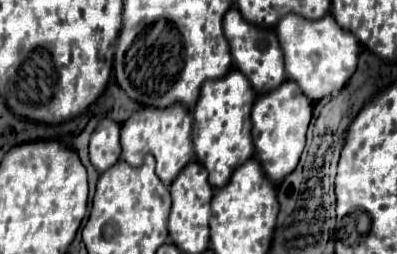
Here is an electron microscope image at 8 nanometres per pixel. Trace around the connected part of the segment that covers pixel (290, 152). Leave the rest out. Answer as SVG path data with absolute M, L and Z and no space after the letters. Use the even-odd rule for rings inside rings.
M285 81L279 89L273 89L271 93L259 95L255 99L251 111L251 123L253 123L251 133L257 159L263 165L263 171L267 173L271 183L277 185L297 167L299 157L305 149L305 133L311 121L311 109L313 103L301 93L301 89L293 81Z

